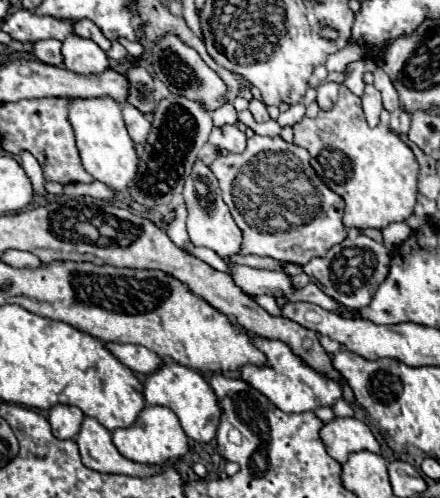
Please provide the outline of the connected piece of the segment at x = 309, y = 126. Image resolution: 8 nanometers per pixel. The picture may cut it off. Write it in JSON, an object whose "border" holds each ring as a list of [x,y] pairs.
{"border":[[[340,84],[340,98],[336,106],[330,112],[320,112],[316,118],[302,118],[302,122],[294,124],[294,144],[302,146],[310,152],[310,164],[320,176],[320,180],[336,192],[346,202],[344,210],[344,226],[346,228],[376,228],[384,230],[392,222],[408,220],[414,212],[418,192],[416,192],[416,176],[418,176],[418,164],[412,154],[412,150],[388,128],[390,114],[384,110],[380,116],[380,124],[376,128],[370,128],[366,124],[360,98],[354,96],[344,84]]]}

